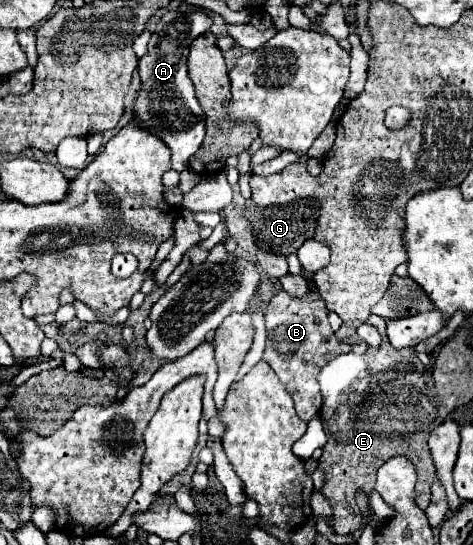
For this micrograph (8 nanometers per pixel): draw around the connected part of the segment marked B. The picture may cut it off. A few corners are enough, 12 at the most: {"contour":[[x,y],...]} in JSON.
{"contour":[[283,290],[265,308],[263,360],[303,422],[321,408],[317,374],[351,346],[321,300]]}

